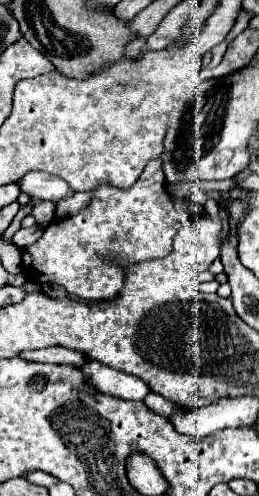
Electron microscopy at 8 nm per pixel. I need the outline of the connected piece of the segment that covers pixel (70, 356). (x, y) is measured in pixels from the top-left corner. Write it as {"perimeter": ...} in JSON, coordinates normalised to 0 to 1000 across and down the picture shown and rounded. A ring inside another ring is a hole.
{"perimeter":[[[162,700],[162,704],[131,704],[131,708],[85,708],[69,720],[100,724],[100,728],[147,728],[147,732],[293,732],[293,740],[324,736],[324,716],[286,708],[286,704],[255,704],[255,700]]]}

